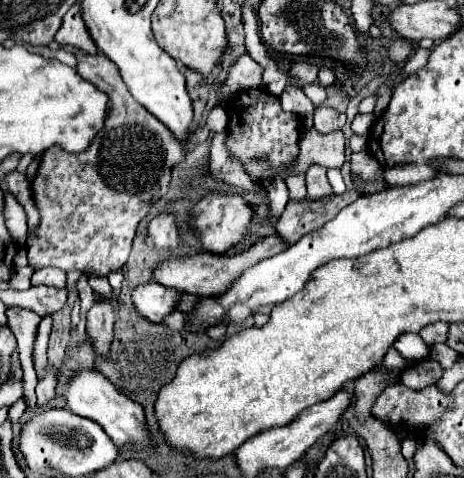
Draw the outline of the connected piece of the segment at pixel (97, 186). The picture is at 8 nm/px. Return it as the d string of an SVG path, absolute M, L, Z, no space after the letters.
M81 49L73 53L77 57L77 73L109 95L111 109L105 127L85 153L77 157L69 157L61 149L47 149L43 153L31 183L31 199L39 209L39 225L27 235L27 257L33 269L57 267L107 277L125 265L137 223L147 215L149 205L167 193L173 165L185 157L191 145L207 141L211 129L225 131L229 115L224 106L216 106L204 128L193 131L187 141L179 141L131 97L113 61L103 53L89 55Z

